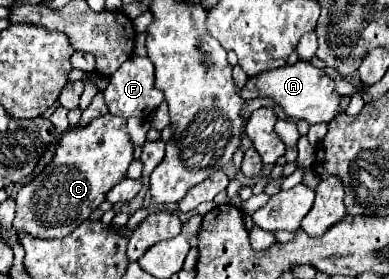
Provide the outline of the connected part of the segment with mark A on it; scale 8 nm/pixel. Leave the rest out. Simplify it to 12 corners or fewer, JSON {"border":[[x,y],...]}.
{"border":[[286,64],[250,78],[244,100],[270,96],[286,116],[328,124],[340,94],[324,70]]}

